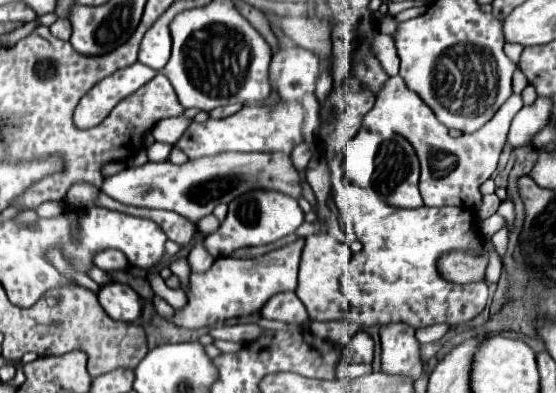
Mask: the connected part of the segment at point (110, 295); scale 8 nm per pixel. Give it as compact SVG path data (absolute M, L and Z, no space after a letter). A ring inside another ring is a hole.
M117 281L105 283L99 287L97 297L109 317L117 321L139 321L143 301L129 285Z

